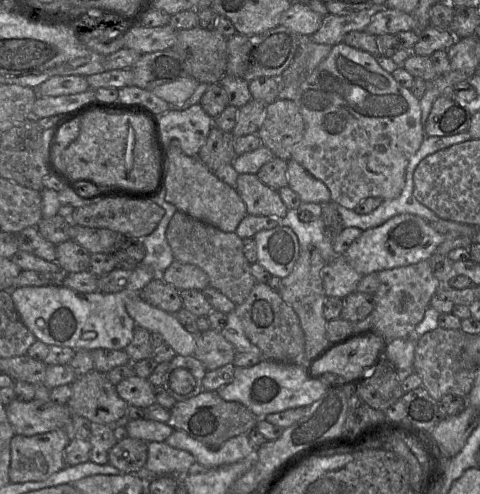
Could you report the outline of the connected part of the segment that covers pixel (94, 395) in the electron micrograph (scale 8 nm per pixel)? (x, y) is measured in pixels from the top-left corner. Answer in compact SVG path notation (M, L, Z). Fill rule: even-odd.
M94 369L82 376L78 376L71 384L71 389L72 394L67 403L67 406L73 416L82 416L90 420L93 424L99 425L115 425L123 423L125 426L126 422L130 421L126 420L126 410L128 404L118 395L116 387L109 381L106 373L102 373Z

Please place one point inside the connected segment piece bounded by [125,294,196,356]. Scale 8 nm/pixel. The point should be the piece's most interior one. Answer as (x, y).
(154, 320)

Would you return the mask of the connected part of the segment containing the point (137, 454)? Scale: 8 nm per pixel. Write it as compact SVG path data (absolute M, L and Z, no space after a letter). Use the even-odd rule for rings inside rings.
M127 437L118 441L109 451L108 463L121 473L143 472L148 457L148 443Z

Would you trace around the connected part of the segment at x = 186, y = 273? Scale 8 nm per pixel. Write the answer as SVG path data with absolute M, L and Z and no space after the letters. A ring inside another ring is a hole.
M174 260L161 278L178 290L200 290L209 285L207 274L198 266Z

